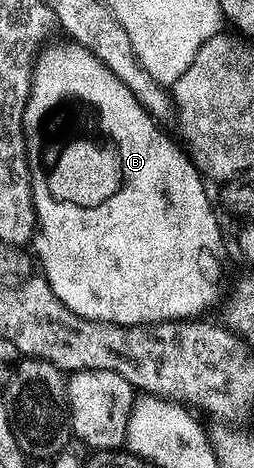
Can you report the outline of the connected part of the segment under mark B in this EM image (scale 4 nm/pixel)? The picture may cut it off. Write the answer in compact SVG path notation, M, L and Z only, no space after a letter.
M64 42L57 48L47 47L36 59L32 90L24 112L24 139L28 141L28 158L32 165L32 197L36 206L38 235L35 237L35 255L52 292L70 311L87 320L107 324L161 324L167 320L191 320L203 317L220 300L220 287L224 284L224 236L220 233L220 220L212 209L212 200L204 189L205 177L194 163L193 157L183 152L153 116L130 94L126 82L110 70L90 50L75 42Z

